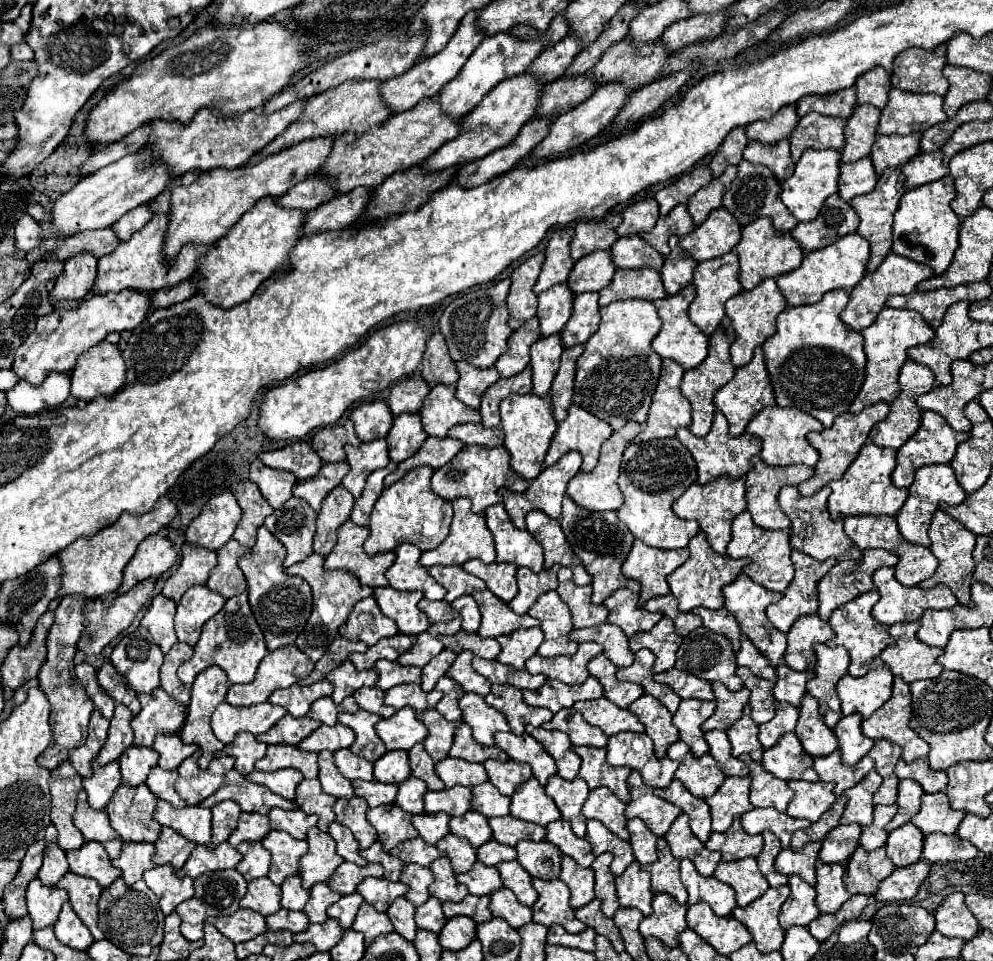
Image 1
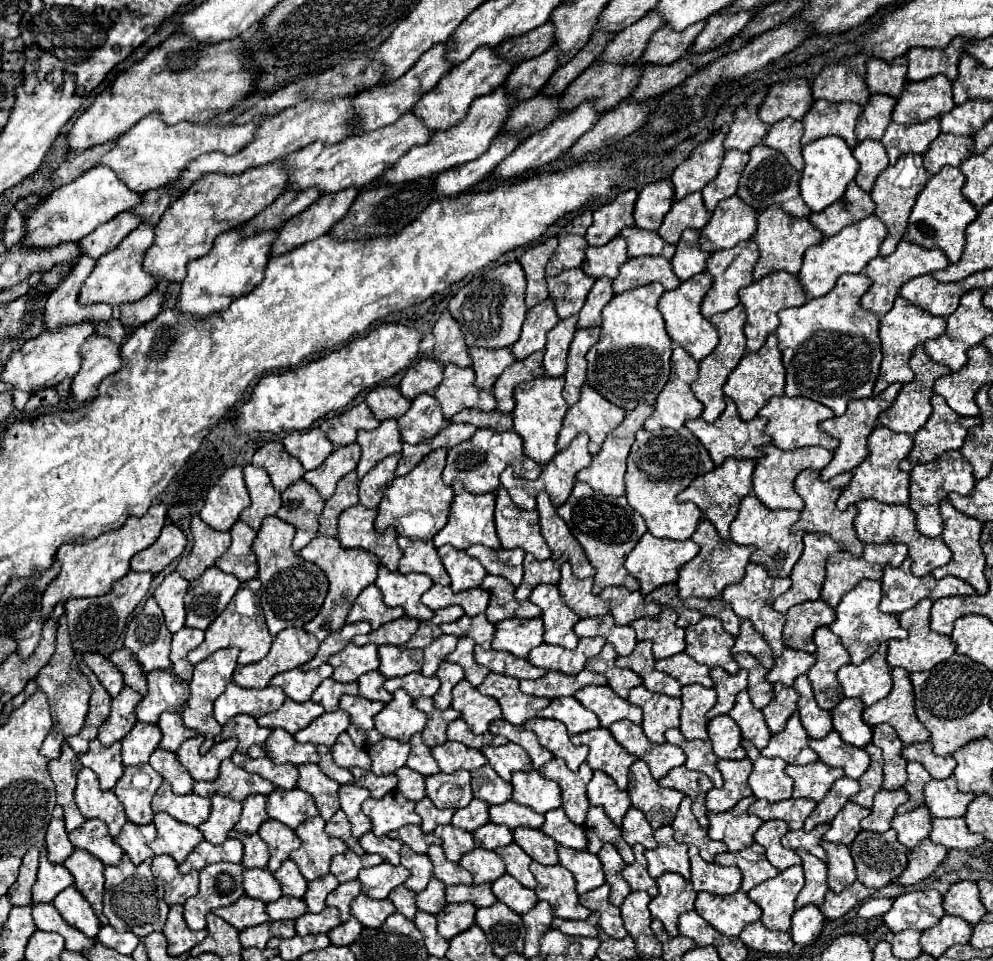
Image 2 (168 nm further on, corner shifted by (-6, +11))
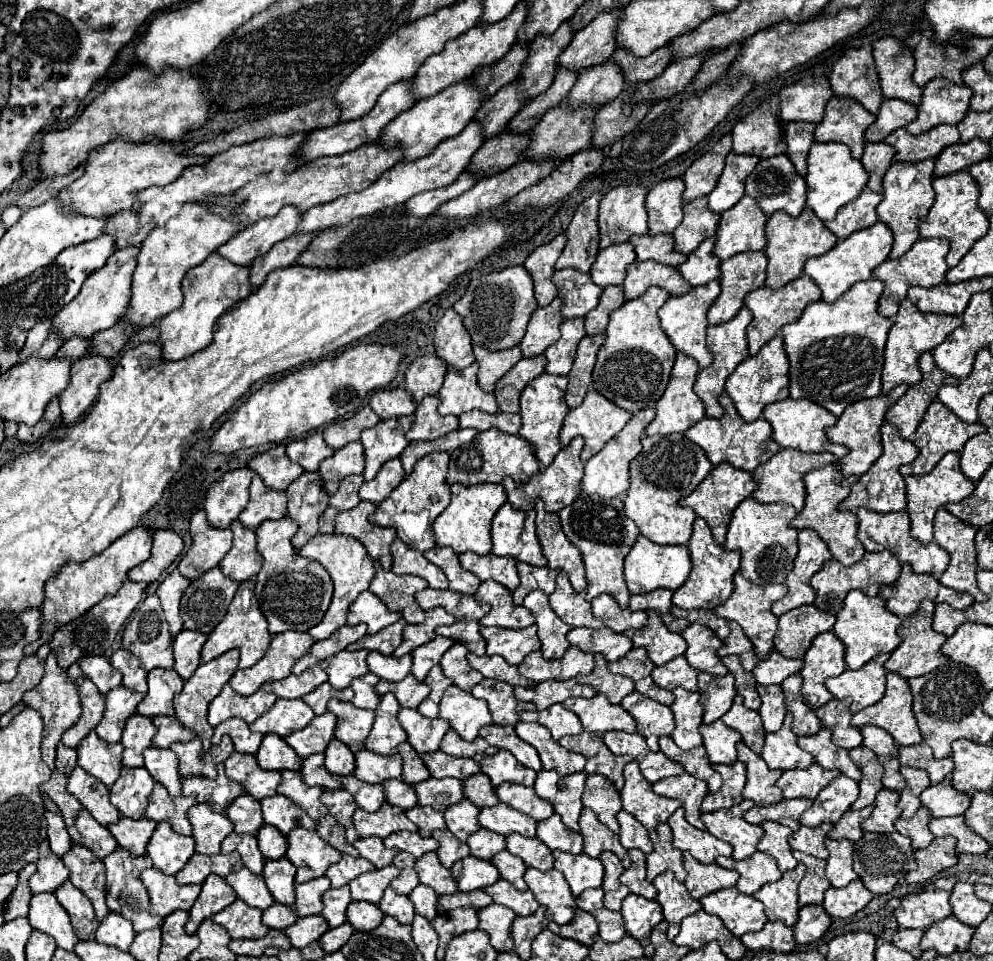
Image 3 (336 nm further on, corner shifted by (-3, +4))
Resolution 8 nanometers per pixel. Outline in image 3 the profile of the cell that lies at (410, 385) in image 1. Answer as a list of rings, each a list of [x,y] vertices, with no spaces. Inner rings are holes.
[[[437,355],[417,357],[405,373],[407,391],[413,395],[415,403],[421,403],[421,399],[427,395],[437,395],[443,385],[445,373],[447,363],[441,357]]]

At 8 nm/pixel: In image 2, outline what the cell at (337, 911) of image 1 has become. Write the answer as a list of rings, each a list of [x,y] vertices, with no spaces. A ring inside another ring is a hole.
[[[352,880],[352,882],[346,882],[346,884],[340,884],[336,890],[332,890],[332,894],[326,898],[326,904],[328,906],[336,906],[340,910],[340,918],[342,922],[346,922],[350,916],[352,916],[352,910],[350,910],[350,904],[352,900],[362,892],[362,884],[360,880]]]

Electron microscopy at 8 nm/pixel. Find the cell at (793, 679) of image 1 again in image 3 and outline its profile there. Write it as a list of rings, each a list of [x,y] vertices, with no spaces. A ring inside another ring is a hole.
[[[771,651],[767,659],[759,661],[751,671],[759,685],[775,685],[783,683],[789,675],[799,673],[803,667],[803,659],[787,659],[779,651]]]

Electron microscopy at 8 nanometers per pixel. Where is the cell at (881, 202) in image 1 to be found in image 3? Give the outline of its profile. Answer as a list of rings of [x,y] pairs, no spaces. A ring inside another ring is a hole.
[[[925,159],[921,163],[893,163],[883,179],[883,203],[877,207],[877,215],[883,223],[889,225],[893,231],[895,243],[889,259],[899,259],[905,255],[913,243],[919,239],[919,221],[921,217],[927,217],[933,201],[935,201],[935,191],[931,187],[933,181],[933,167],[935,159]]]

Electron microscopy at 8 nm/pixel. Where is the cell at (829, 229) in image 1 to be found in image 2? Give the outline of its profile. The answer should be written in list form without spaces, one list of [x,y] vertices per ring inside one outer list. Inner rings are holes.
[[[850,182],[840,200],[836,200],[822,212],[810,214],[808,220],[810,224],[814,224],[814,228],[818,228],[828,238],[828,236],[838,234],[844,226],[860,222],[872,212],[874,212],[874,202],[870,194],[862,192],[854,182]]]

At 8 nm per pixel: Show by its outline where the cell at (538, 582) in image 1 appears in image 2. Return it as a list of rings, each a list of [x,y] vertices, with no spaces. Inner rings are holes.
[[[526,554],[524,558],[524,580],[522,584],[516,588],[516,600],[528,600],[530,592],[538,586],[538,584],[558,584],[560,580],[560,564],[552,558],[540,562],[536,558],[532,558],[530,554]]]

